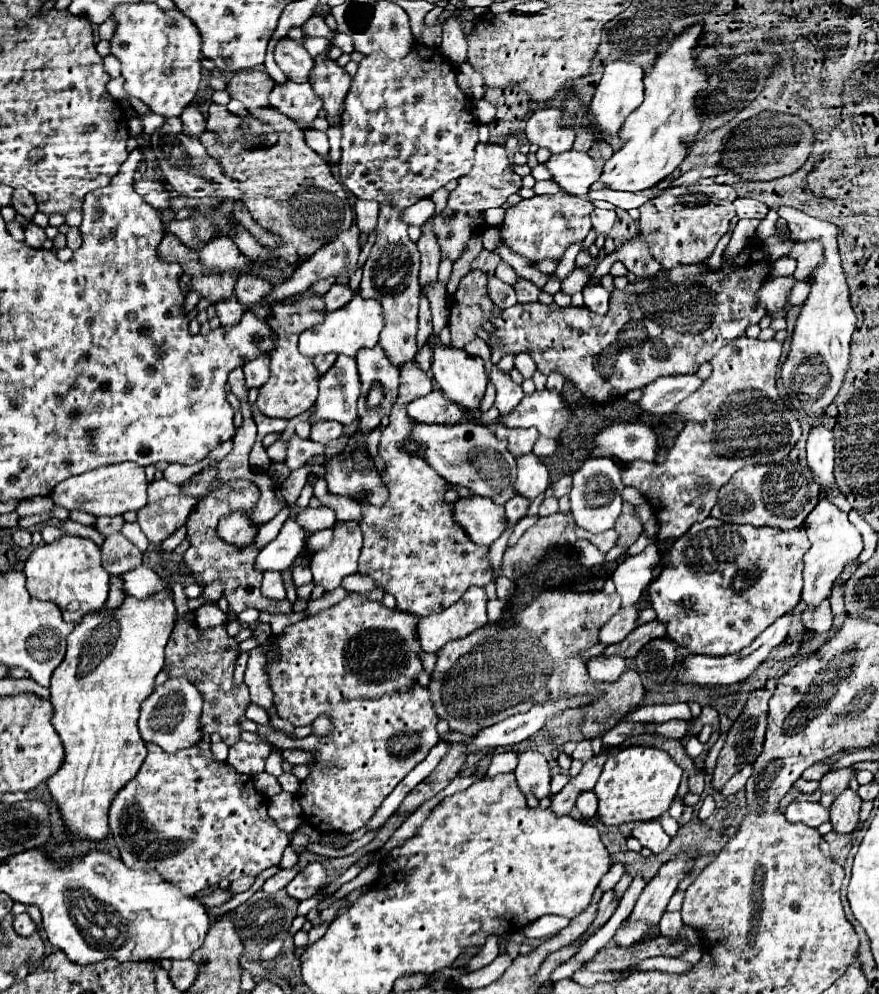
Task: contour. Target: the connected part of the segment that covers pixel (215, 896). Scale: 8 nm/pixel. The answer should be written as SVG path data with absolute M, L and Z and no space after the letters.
M217 888L217 890L213 890L211 894L207 894L207 896L201 900L201 904L207 906L207 908L211 908L211 906L221 906L221 904L225 904L227 900L229 900L229 892Z

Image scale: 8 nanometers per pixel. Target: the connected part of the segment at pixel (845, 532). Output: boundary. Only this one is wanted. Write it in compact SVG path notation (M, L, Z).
M821 500L817 508L805 520L805 530L811 540L811 548L805 554L805 586L803 586L803 602L807 606L817 606L831 594L831 586L835 578L841 574L843 566L857 558L863 552L863 538L859 530L849 522L847 514L841 512L833 502Z

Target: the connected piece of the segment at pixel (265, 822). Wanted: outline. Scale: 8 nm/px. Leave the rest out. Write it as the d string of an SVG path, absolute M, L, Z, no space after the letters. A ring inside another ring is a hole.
M147 744L147 758L137 776L113 798L109 810L109 830L113 832L121 860L129 868L157 870L167 882L177 884L185 896L219 884L221 880L237 880L239 876L257 876L277 866L291 838L277 828L267 814L267 798L257 794L253 778L237 774L227 762L213 760L209 748L191 746L175 754L163 752L155 744Z

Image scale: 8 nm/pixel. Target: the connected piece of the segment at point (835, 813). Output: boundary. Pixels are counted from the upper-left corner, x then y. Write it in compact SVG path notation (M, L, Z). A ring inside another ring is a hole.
M849 788L837 796L837 800L831 806L831 824L833 832L837 834L851 834L857 830L859 822L859 808L861 808L861 798L859 794L851 792Z

